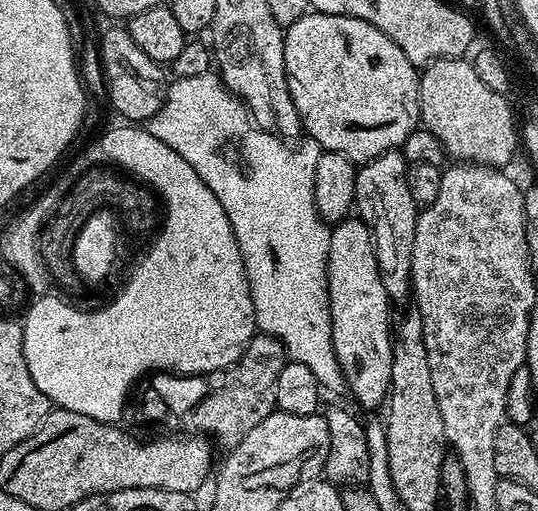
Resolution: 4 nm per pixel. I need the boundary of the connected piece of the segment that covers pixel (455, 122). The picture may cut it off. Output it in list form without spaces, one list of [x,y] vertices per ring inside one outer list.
[[[441,57],[438,61],[431,61],[429,65],[421,70],[418,79],[418,112],[421,124],[440,141],[442,148],[445,150],[445,156],[458,163],[477,163],[485,166],[506,167],[506,164],[513,159],[514,152],[519,152],[520,129],[516,124],[516,117],[514,121],[514,113],[510,110],[510,105],[506,100],[507,98],[503,94],[492,91],[492,87],[488,87],[488,83],[484,83],[484,79],[480,79],[480,75],[476,75],[473,64],[462,57]]]

